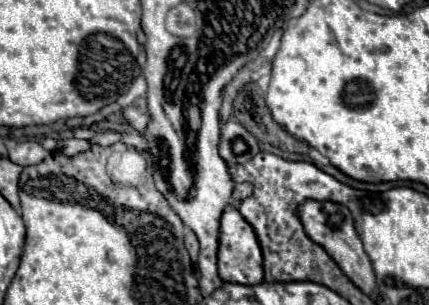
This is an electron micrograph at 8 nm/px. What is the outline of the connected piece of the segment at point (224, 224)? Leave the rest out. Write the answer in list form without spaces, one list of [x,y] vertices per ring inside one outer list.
[[[227,208],[221,216],[221,236],[219,236],[219,276],[223,282],[237,282],[237,284],[259,284],[263,280],[263,266],[261,266],[261,248],[255,238],[255,232],[239,214],[237,208]]]

